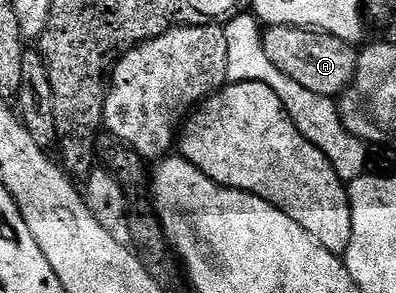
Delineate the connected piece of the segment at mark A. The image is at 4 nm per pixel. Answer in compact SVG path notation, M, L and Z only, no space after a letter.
M267 26L261 32L261 37L268 61L272 61L272 65L280 69L284 77L292 77L296 85L304 85L304 89L312 89L312 93L338 97L352 81L358 64L358 51L351 44L340 41L325 31L309 27Z

